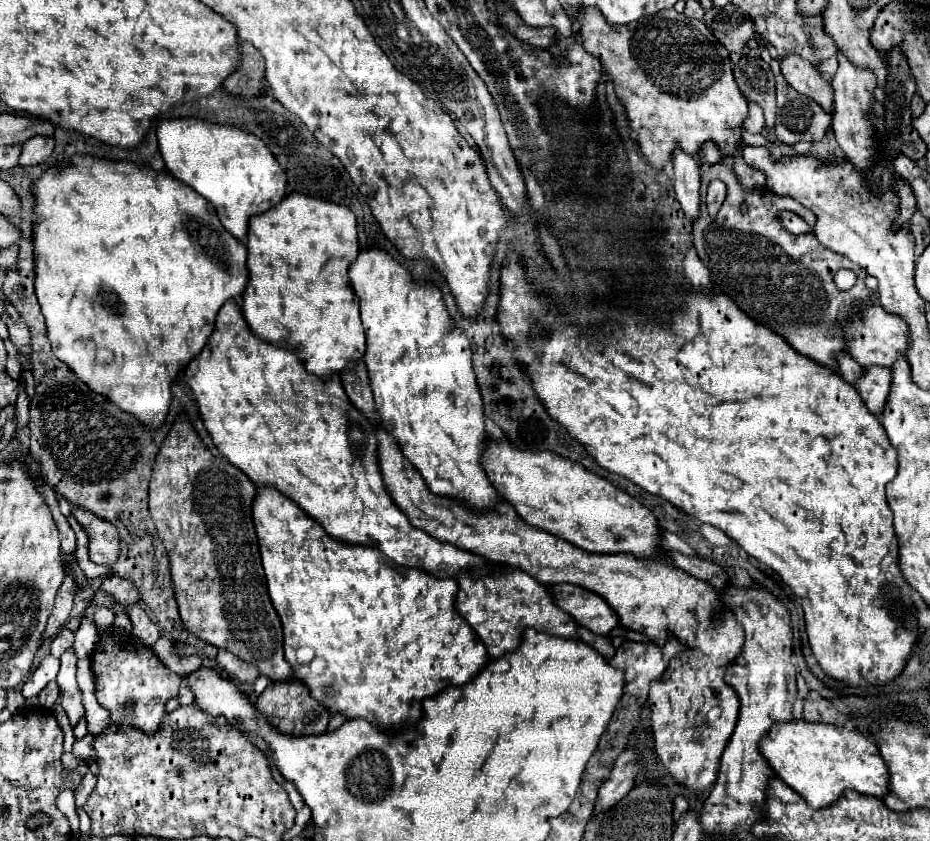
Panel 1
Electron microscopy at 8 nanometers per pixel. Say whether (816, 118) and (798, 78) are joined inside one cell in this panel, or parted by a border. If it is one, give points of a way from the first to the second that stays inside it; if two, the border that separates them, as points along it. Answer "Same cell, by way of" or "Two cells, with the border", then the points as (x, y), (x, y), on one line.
Two cells, with the border (779, 60), (784, 79), (797, 92), (812, 98), (826, 111), (831, 112)

